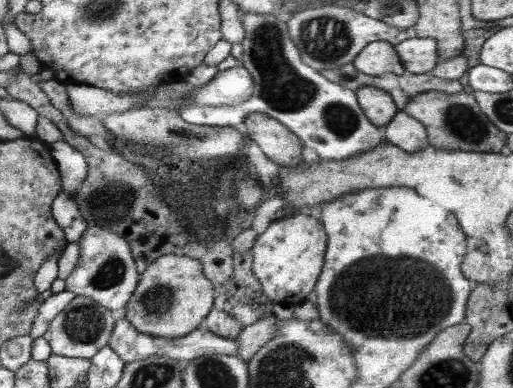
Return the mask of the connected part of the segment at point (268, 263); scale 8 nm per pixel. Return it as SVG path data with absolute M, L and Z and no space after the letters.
M298 211L274 220L262 235L258 235L250 249L253 254L252 269L261 283L262 293L273 303L295 305L304 301L318 281L326 248L324 226L310 213Z

